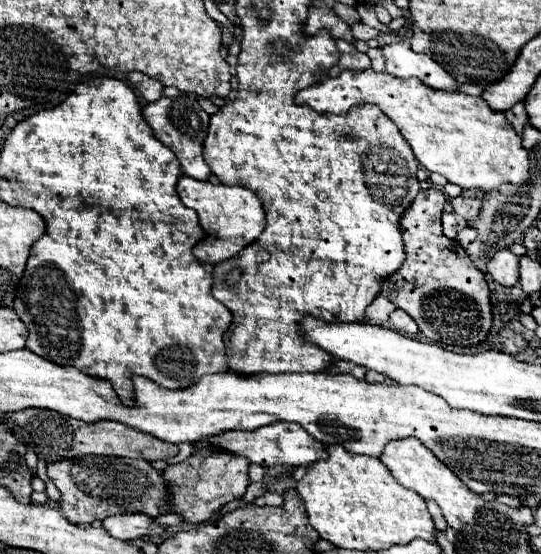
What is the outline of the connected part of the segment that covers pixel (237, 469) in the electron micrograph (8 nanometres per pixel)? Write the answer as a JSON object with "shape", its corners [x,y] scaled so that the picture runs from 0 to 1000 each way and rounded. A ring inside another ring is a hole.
{"shape":[[[372,807],[346,832],[316,839],[309,850],[301,850],[301,861],[316,883],[323,926],[335,926],[342,944],[379,944],[405,922],[405,915],[453,894],[460,875],[457,847],[460,829],[453,825],[416,814],[386,814],[386,807]]]}

